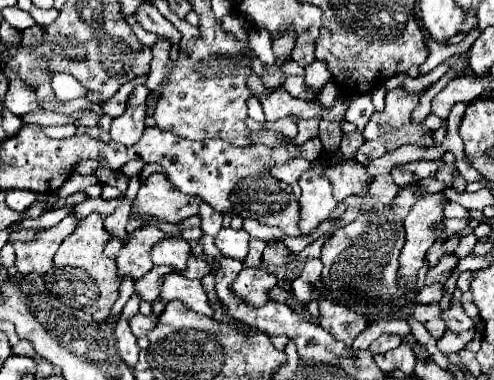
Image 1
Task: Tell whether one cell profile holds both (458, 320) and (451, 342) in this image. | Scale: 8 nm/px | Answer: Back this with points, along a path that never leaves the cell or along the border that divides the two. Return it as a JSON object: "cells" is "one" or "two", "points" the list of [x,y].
{"cells":"two","points":[[448,330],[453,331],[454,333],[461,333],[467,330],[474,330]]}

